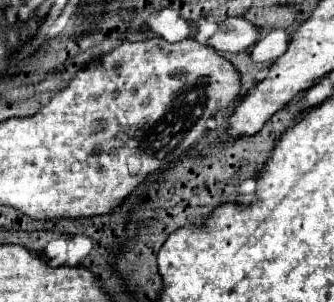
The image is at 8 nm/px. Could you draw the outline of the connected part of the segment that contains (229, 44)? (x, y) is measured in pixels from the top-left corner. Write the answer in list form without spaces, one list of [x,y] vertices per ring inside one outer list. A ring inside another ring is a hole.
[[[228,18],[218,24],[216,34],[206,40],[206,46],[218,52],[244,52],[258,36],[260,30],[244,18]]]

